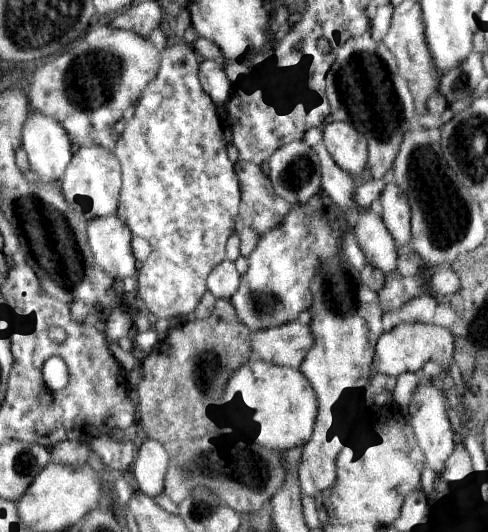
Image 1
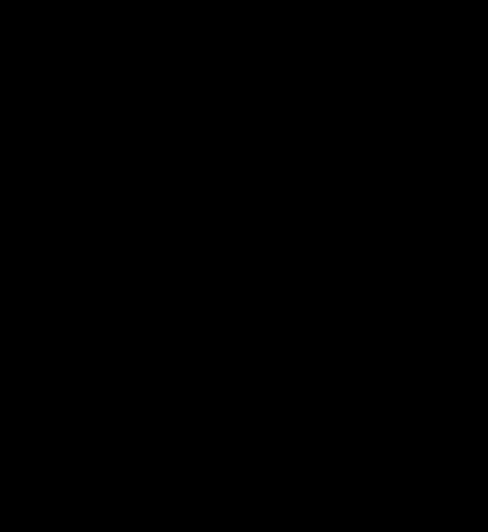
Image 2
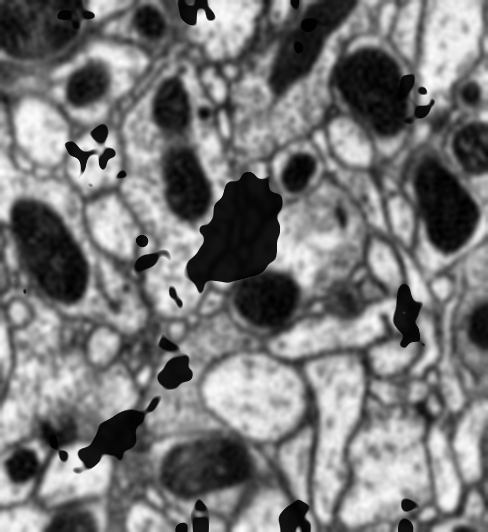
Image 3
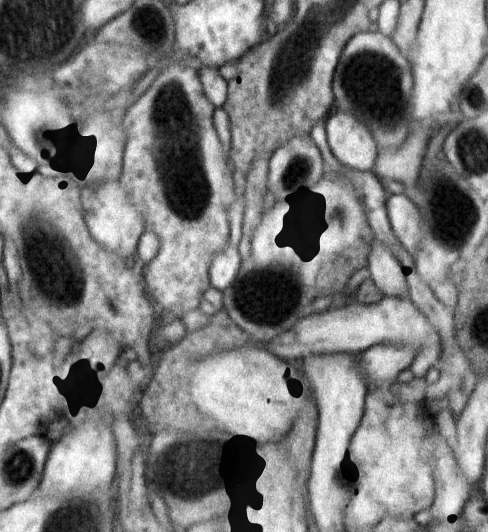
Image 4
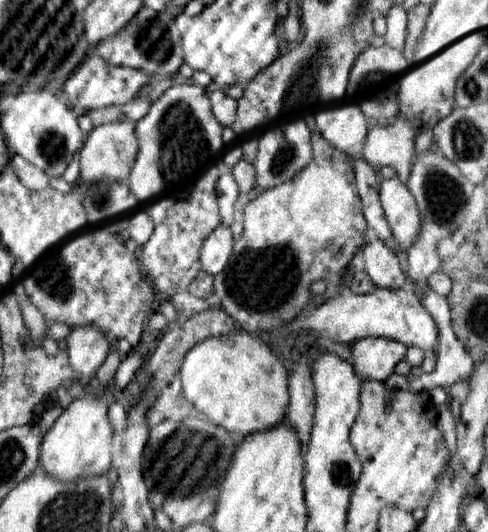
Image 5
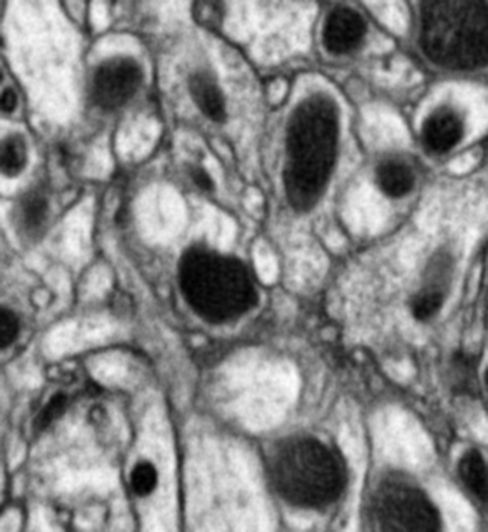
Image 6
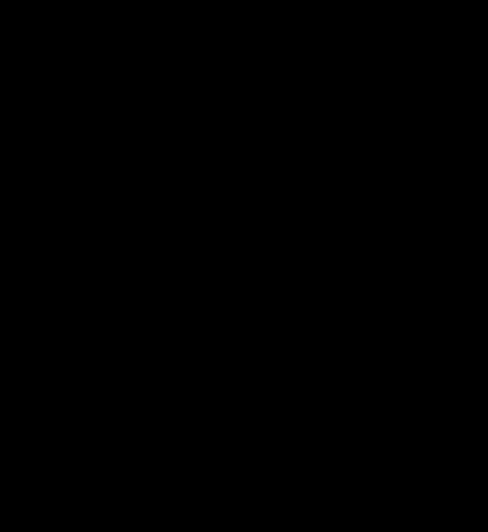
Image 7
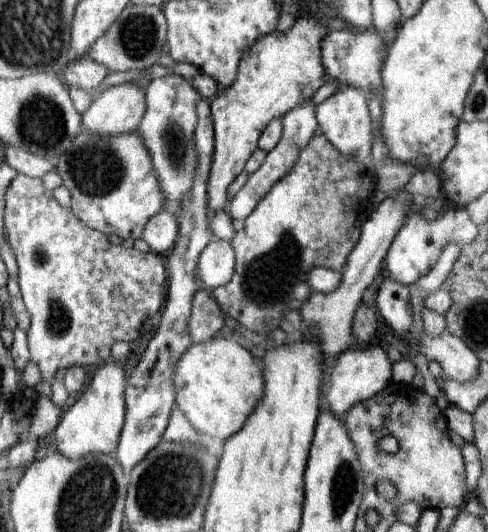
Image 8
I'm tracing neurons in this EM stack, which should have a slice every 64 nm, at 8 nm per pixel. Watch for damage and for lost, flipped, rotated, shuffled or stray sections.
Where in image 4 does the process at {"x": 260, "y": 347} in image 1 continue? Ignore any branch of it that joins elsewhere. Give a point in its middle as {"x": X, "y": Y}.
{"x": 352, "y": 330}

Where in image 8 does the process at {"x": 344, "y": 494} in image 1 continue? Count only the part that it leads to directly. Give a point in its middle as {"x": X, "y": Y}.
{"x": 428, "y": 469}

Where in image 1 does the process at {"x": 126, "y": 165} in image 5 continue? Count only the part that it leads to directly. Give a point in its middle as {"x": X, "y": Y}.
{"x": 92, "y": 184}

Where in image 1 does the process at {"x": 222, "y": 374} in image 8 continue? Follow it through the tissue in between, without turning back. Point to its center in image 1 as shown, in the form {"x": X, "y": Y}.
{"x": 276, "y": 406}

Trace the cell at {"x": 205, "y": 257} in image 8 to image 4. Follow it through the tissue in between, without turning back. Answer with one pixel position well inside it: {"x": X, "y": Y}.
{"x": 225, "y": 267}

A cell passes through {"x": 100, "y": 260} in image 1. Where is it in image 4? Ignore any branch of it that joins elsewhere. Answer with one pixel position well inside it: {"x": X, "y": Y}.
{"x": 110, "y": 215}

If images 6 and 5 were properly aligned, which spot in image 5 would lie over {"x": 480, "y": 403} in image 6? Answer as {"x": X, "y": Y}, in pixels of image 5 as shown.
{"x": 0, "y": 391}

